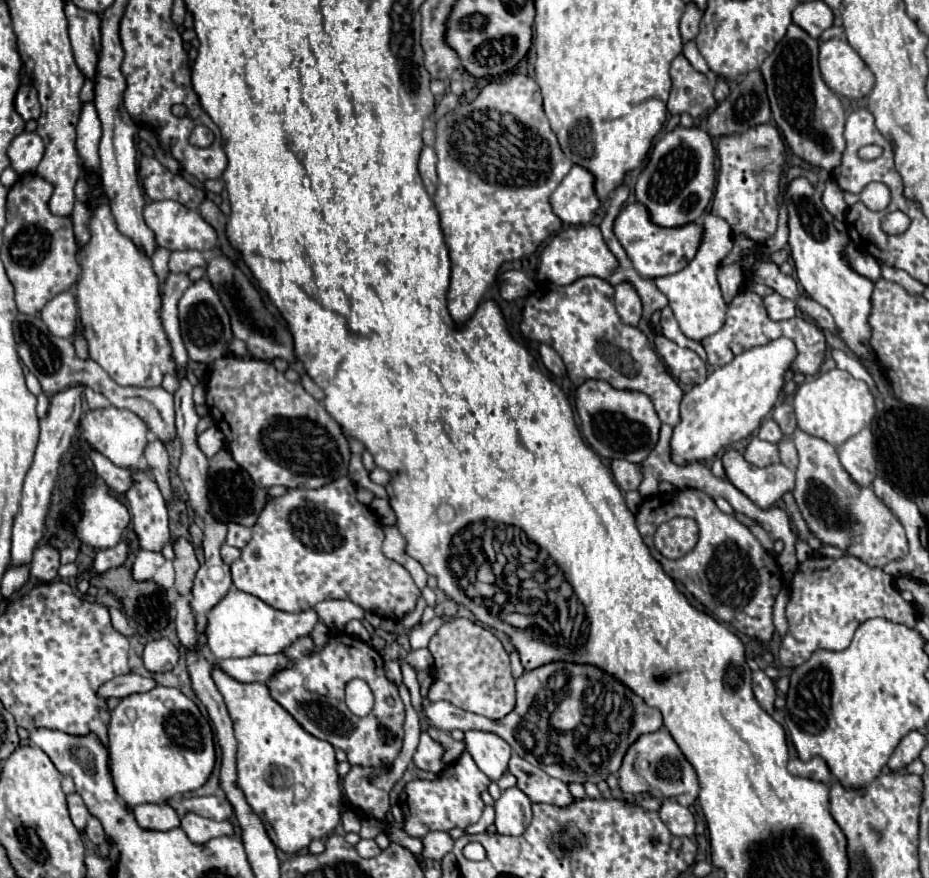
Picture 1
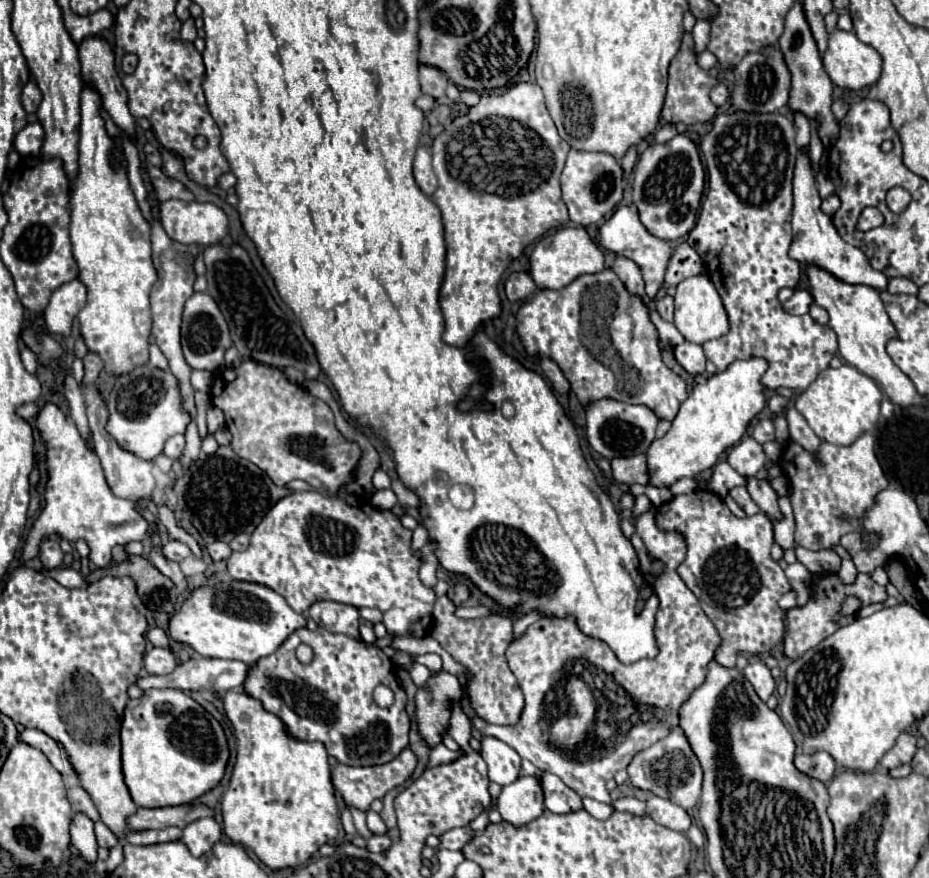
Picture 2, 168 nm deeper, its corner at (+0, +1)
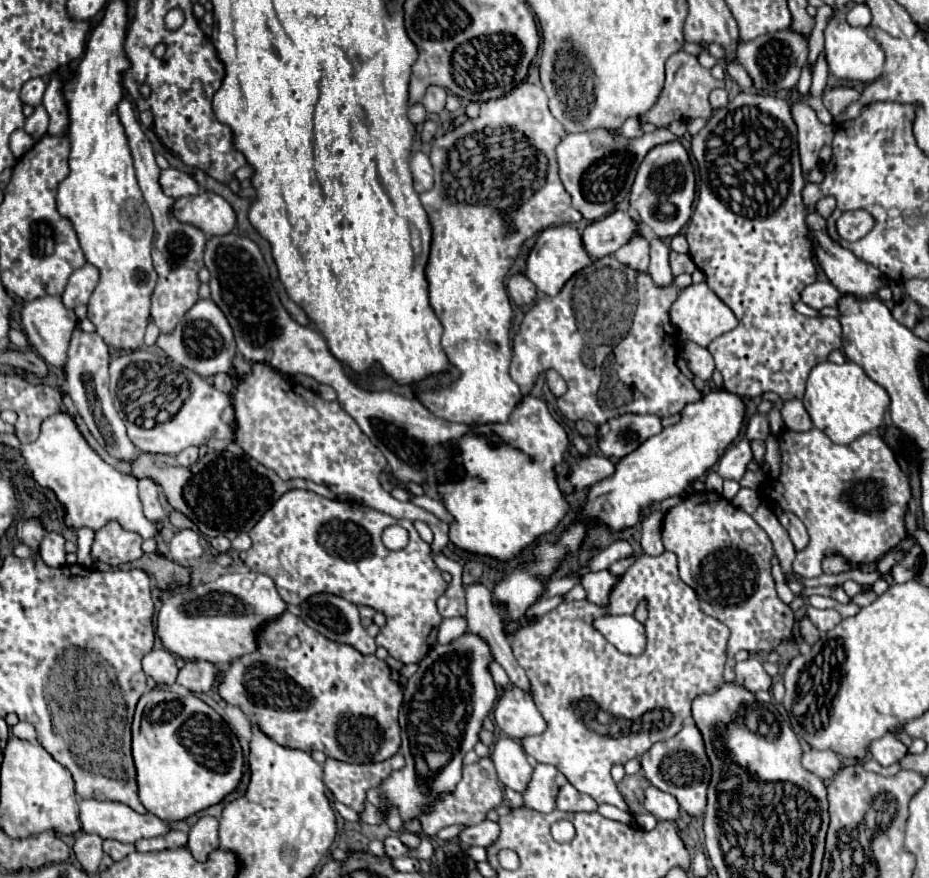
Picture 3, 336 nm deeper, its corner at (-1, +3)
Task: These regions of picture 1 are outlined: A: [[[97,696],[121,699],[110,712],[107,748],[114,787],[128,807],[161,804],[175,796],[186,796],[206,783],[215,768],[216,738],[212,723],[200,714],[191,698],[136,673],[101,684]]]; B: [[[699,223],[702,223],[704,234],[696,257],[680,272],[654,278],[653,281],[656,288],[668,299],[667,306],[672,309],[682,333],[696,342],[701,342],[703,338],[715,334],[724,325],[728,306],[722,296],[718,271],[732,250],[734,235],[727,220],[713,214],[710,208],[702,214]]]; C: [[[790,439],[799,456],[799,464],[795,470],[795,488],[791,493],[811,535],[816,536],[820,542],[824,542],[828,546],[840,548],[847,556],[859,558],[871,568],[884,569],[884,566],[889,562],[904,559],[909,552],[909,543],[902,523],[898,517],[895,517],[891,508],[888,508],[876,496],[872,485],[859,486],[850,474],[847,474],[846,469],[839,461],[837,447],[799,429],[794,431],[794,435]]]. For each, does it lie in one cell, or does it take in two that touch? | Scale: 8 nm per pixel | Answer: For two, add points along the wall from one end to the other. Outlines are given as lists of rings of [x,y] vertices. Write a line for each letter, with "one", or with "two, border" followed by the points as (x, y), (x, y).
A: two, border (157, 685), (143, 692), (126, 695), (121, 699)
B: one
C: one

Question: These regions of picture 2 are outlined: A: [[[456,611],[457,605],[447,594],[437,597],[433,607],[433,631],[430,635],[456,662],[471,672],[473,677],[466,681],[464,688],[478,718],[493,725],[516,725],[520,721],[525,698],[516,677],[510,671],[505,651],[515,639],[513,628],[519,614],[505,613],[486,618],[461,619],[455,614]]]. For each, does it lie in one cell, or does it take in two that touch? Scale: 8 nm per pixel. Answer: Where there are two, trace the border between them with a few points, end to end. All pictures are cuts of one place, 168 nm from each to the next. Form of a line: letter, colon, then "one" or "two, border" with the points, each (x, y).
A: one

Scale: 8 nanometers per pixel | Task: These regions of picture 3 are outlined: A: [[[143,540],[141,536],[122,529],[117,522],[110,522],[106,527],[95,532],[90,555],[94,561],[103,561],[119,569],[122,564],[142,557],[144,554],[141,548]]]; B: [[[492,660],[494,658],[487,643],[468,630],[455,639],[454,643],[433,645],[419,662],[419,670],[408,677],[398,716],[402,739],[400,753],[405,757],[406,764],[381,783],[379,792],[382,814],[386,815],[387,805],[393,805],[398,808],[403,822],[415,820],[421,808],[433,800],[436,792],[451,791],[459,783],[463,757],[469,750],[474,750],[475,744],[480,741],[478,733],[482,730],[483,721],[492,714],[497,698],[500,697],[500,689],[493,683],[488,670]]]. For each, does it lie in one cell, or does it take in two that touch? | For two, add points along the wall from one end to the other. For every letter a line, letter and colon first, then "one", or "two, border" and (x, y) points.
A: one
B: one

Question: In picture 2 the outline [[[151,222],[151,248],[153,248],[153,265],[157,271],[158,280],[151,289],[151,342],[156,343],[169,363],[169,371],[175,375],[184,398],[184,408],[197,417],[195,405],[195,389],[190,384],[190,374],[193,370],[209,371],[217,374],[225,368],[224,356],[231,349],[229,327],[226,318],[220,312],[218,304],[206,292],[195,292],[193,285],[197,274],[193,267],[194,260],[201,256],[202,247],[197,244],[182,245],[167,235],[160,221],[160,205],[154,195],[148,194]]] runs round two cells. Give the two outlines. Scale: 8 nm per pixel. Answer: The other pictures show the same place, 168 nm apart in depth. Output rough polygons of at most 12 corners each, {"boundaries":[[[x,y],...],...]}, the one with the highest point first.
{"boundaries":[[[148,194],[153,265],[151,342],[169,363],[197,417],[193,369],[181,348],[181,320],[195,292],[197,244],[167,235]],[[194,292],[181,320],[186,364],[215,375],[232,346],[209,293]]]}

